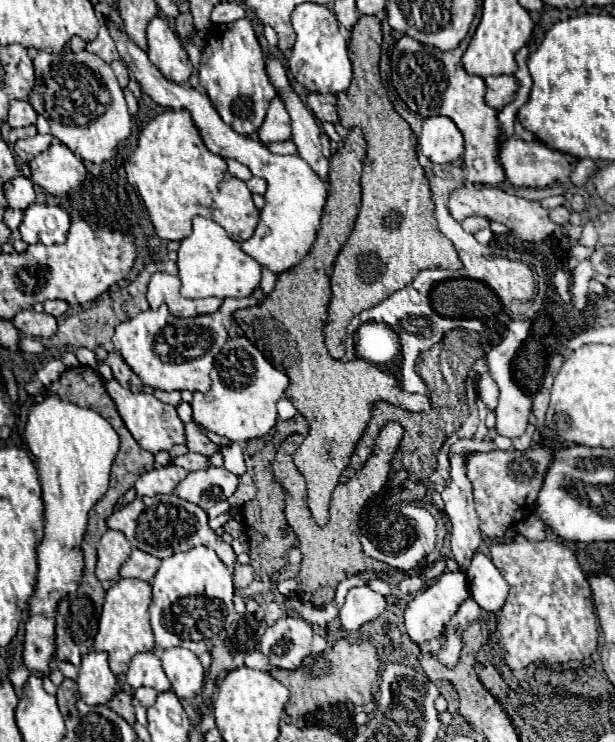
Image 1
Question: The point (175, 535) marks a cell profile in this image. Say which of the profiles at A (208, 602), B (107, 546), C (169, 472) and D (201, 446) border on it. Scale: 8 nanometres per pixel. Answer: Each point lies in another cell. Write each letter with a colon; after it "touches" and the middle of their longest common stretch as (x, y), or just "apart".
A: touches (209, 548)
B: touches (123, 534)
C: touches (155, 494)
D: apart

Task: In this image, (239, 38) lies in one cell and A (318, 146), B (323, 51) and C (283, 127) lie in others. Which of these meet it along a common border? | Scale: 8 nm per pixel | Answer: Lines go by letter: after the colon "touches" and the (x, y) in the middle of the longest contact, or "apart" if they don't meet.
A: touches (268, 76)
B: apart
C: touches (265, 114)

